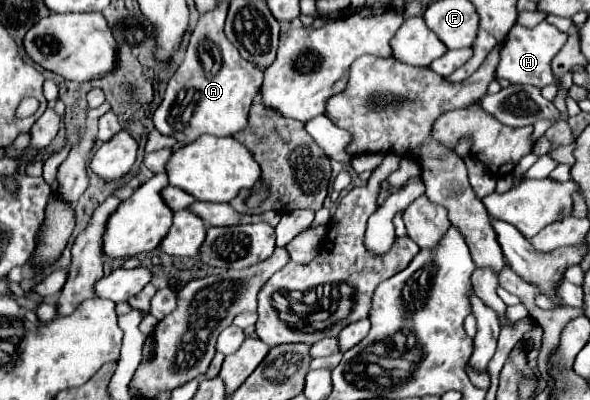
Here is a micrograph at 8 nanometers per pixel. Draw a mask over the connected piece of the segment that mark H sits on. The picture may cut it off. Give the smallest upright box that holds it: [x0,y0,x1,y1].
[497,21,567,89]

